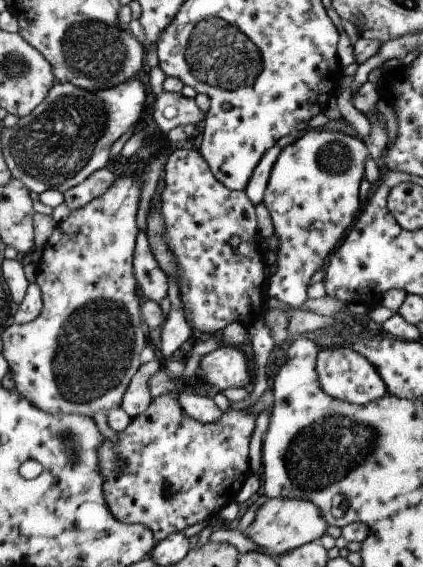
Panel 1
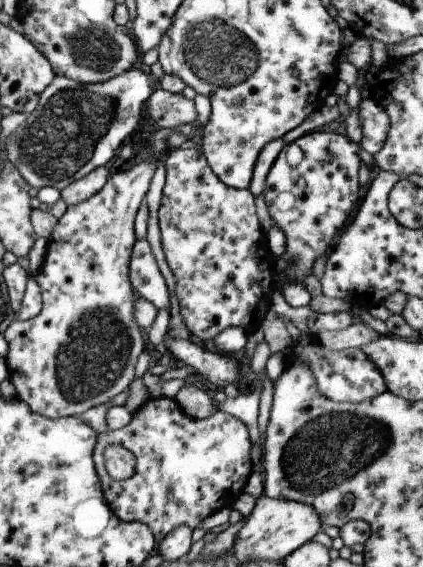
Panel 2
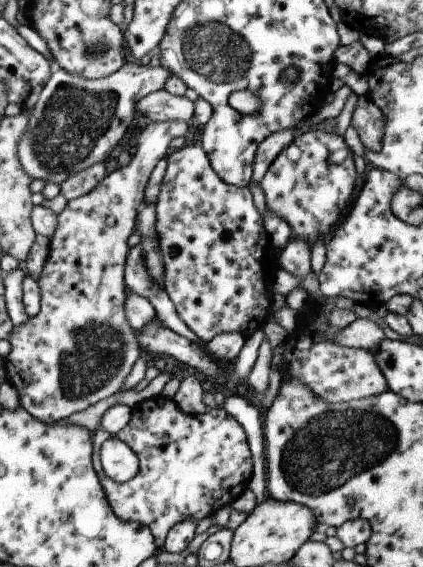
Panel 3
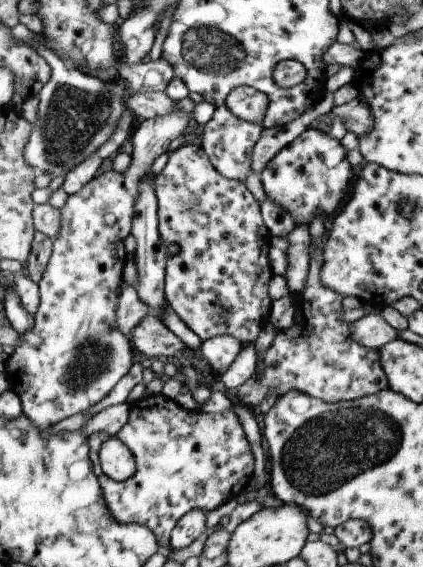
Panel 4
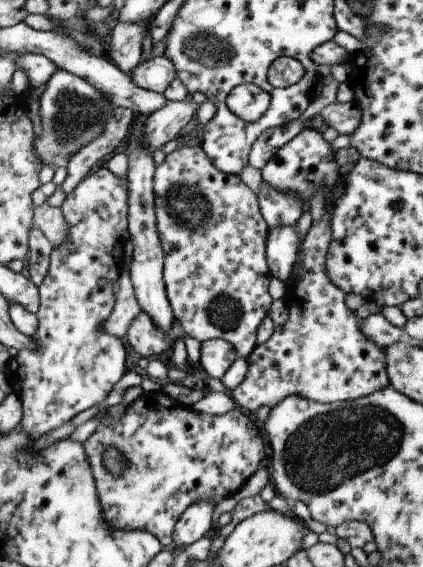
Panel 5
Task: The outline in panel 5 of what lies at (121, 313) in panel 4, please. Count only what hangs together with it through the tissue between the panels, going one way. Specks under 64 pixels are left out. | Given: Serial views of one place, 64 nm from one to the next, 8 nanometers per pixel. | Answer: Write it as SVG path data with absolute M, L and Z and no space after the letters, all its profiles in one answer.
M123 266L119 268L114 294L117 297L112 312L100 325L100 328L104 334L120 339L125 335L125 330L133 321L133 318L136 318L141 313L133 295L128 272L123 270Z

